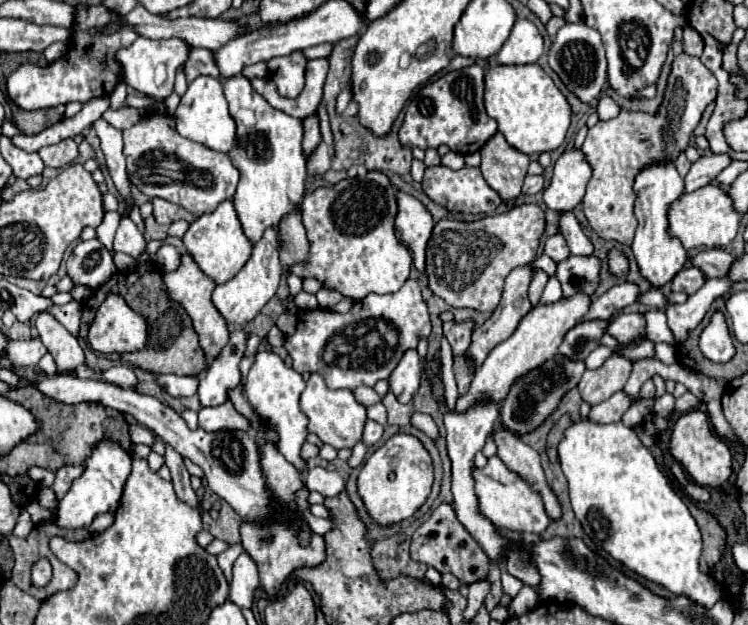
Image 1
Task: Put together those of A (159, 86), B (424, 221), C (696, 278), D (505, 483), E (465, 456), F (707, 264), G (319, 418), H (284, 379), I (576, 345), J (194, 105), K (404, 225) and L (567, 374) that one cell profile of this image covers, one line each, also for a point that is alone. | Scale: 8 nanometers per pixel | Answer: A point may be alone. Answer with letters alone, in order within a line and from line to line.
A
B K
C
D
E
F
G
H
I
J
L

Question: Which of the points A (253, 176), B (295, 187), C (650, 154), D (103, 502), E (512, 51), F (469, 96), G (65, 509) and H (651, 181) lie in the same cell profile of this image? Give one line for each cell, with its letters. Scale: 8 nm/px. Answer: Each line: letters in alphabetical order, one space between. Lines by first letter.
A B
C
D G
E
F
H

